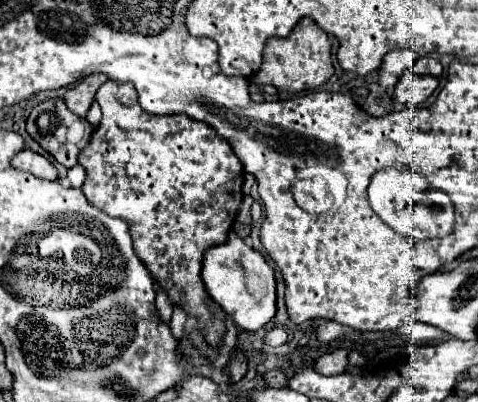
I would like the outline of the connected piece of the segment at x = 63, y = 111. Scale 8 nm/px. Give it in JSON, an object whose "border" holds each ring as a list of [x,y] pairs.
{"border":[[[51,98],[51,100],[45,100],[41,104],[37,104],[29,118],[27,118],[27,132],[49,152],[55,156],[57,162],[61,162],[63,166],[67,168],[73,168],[77,164],[77,158],[81,154],[81,150],[85,150],[85,146],[89,146],[89,138],[91,138],[91,132],[93,128],[89,126],[87,120],[75,116],[63,98]]]}

